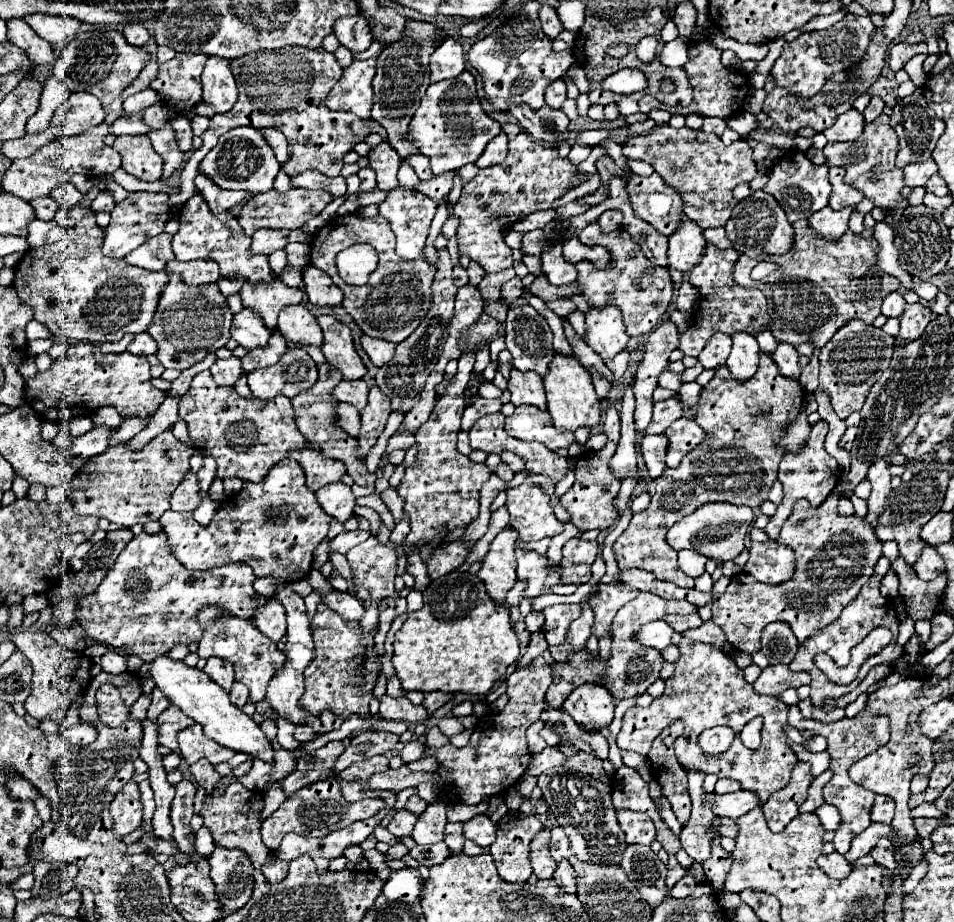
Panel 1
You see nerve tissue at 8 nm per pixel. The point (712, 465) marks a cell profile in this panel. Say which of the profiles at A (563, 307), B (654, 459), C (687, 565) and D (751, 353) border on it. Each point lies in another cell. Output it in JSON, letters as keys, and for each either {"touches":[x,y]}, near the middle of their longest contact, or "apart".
{"A":"apart","B":{"touches":[659,476]},"C":{"touches":[681,569]},"D":{"touches":[746,379]}}

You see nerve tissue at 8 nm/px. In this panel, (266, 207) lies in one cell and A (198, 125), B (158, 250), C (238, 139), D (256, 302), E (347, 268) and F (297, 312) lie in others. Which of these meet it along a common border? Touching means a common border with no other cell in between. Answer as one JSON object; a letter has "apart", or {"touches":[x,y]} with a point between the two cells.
{"A":"apart","B":"apart","C":{"touches":[263,192]},"D":"apart","E":"apart","F":"apart"}

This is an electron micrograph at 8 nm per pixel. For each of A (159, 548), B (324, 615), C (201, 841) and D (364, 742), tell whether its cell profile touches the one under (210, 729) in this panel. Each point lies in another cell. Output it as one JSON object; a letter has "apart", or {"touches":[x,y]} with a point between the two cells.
{"A":{"touches":[157,657]},"B":"apart","C":"apart","D":"apart"}

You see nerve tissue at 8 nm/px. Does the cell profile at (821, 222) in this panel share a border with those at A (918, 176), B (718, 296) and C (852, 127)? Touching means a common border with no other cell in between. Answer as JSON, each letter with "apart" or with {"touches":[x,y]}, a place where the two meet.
{"A":"apart","B":"apart","C":"apart"}

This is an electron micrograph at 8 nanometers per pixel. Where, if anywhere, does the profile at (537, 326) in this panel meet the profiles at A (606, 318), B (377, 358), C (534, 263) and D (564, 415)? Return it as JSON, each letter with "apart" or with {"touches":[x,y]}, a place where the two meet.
{"A":"apart","B":"apart","C":"apart","D":{"touches":[549,365]}}

